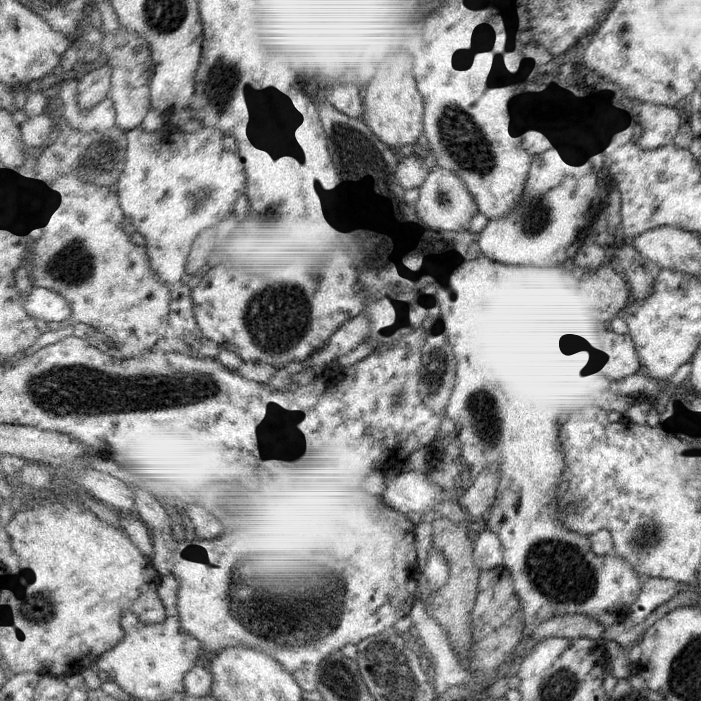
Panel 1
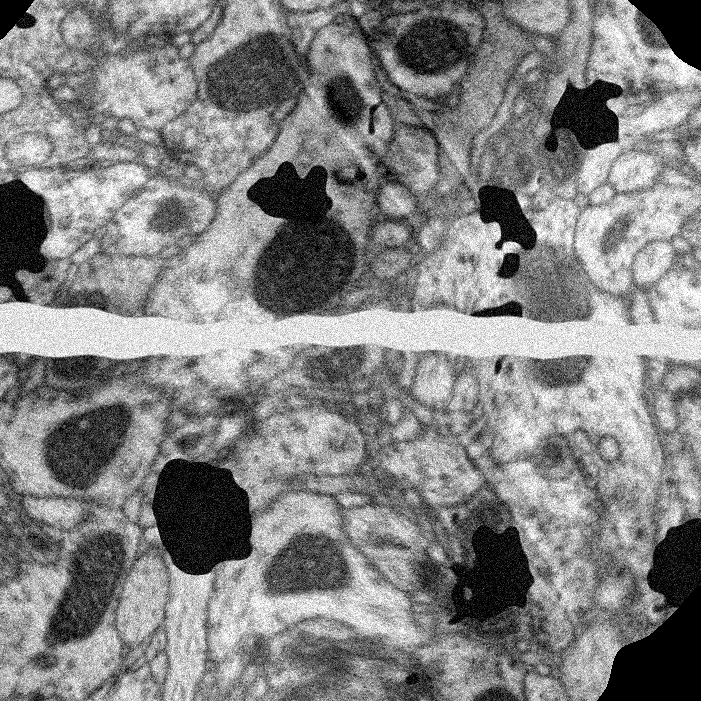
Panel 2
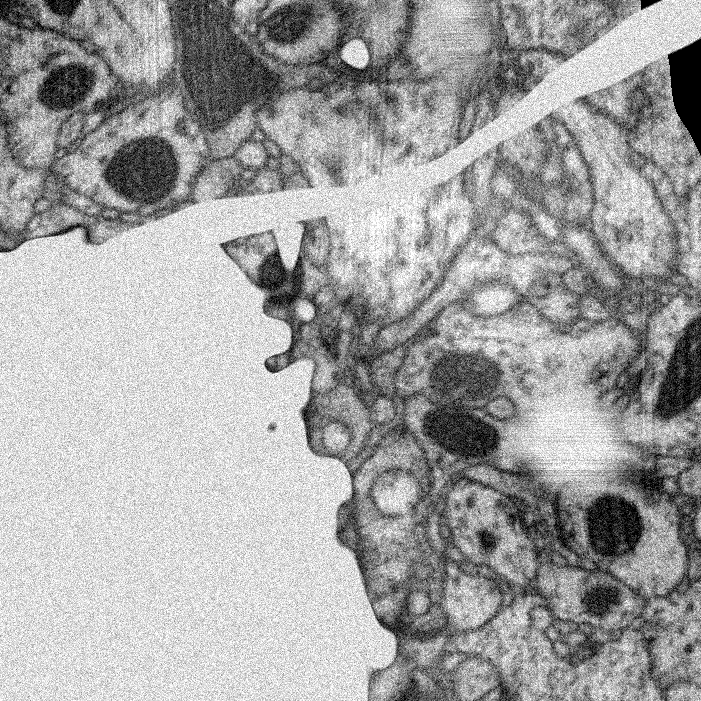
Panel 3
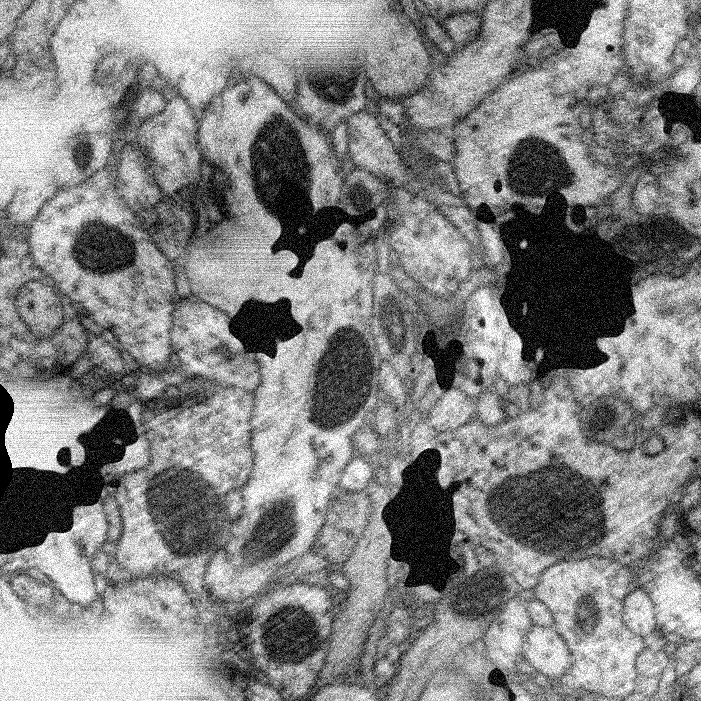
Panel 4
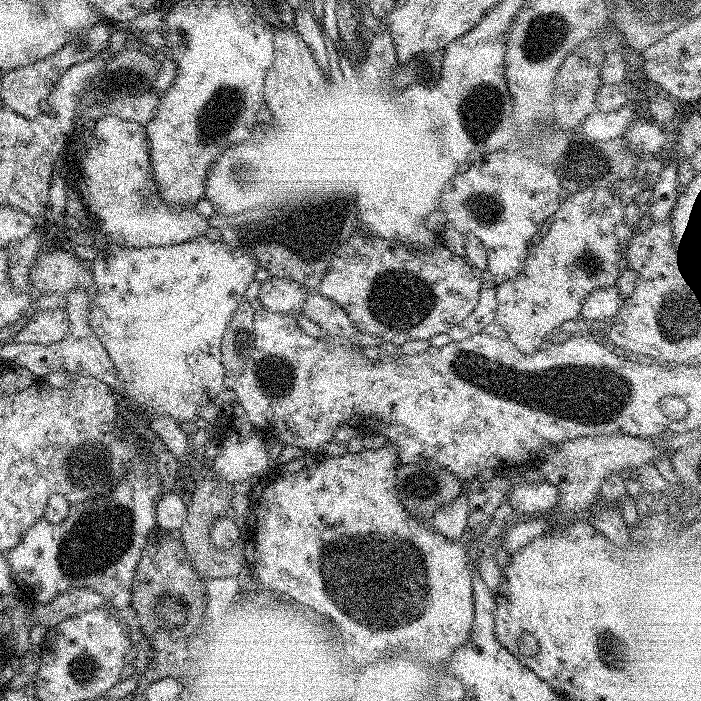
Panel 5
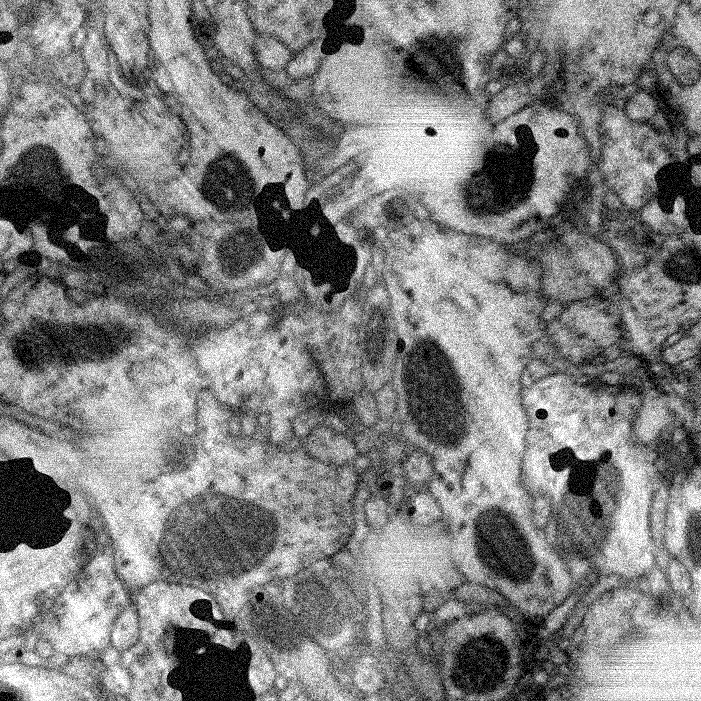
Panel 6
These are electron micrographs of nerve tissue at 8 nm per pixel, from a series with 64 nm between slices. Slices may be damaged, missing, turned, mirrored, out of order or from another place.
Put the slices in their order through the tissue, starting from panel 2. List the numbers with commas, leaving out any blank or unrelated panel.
2, 4, 6, 1, 5, 3

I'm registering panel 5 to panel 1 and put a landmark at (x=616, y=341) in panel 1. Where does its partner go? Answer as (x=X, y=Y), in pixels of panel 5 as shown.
(x=48, y=315)

